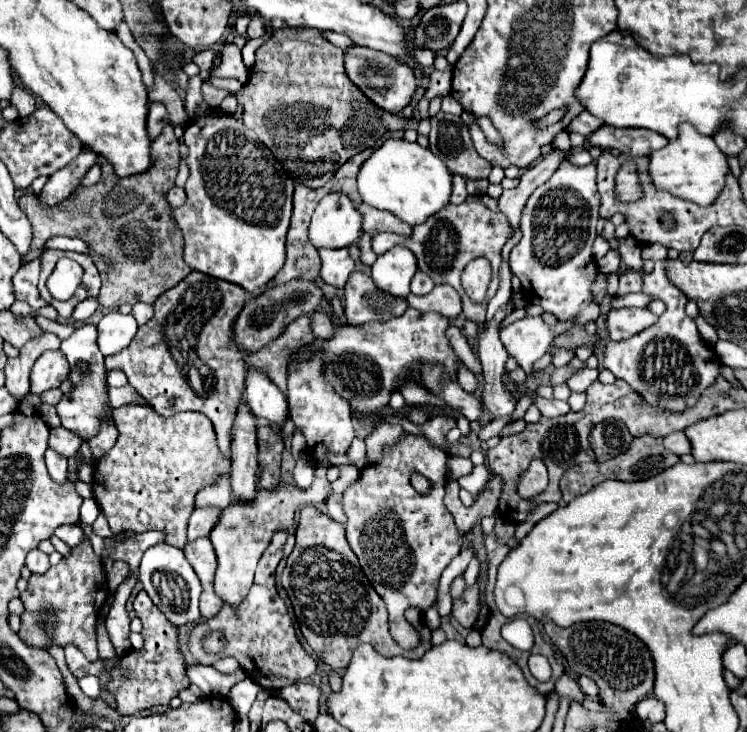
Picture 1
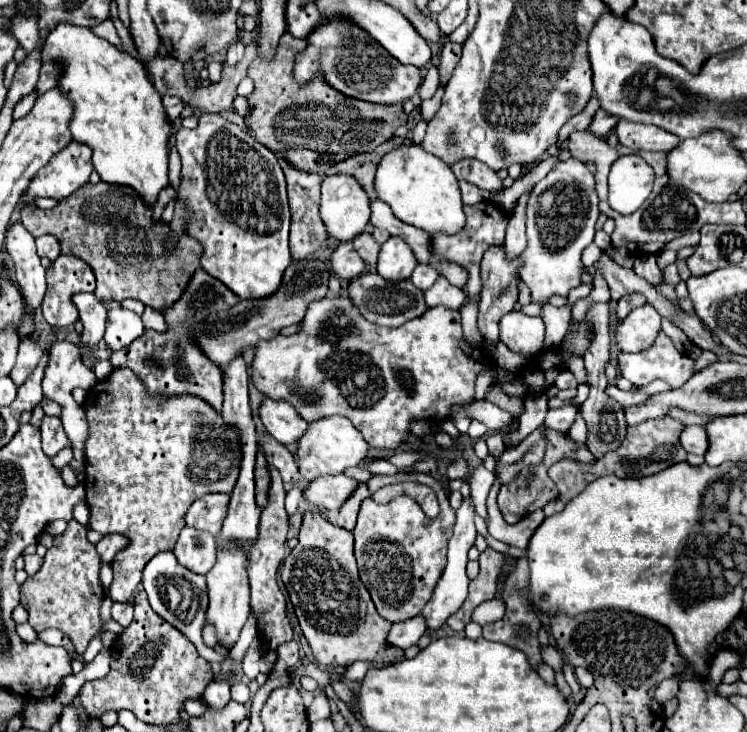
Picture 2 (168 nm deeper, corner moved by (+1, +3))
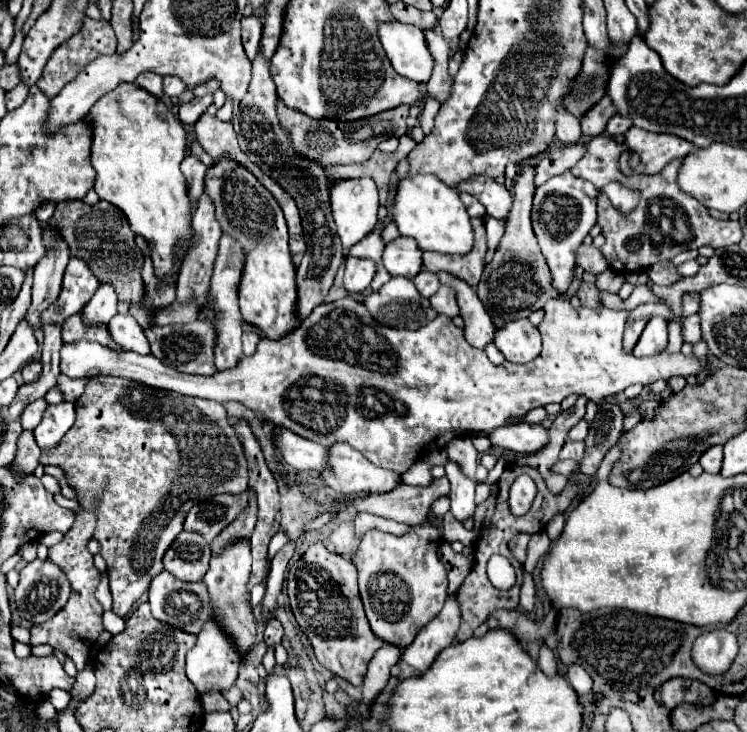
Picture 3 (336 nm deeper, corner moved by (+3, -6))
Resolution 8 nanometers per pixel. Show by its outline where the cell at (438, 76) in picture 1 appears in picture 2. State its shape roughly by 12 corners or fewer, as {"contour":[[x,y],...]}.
{"contour":[[448,41],[438,59],[440,87],[448,83],[462,45]]}

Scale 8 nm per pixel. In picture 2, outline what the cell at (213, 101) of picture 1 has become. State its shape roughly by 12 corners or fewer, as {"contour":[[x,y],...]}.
{"contour":[[306,39],[248,67],[244,123],[296,169],[370,153],[408,115],[298,85]]}

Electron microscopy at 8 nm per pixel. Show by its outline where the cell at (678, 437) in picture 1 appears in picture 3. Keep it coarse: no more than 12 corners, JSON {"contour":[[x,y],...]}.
{"contour":[[712,446],[700,458],[704,472],[720,474],[722,446]]}

